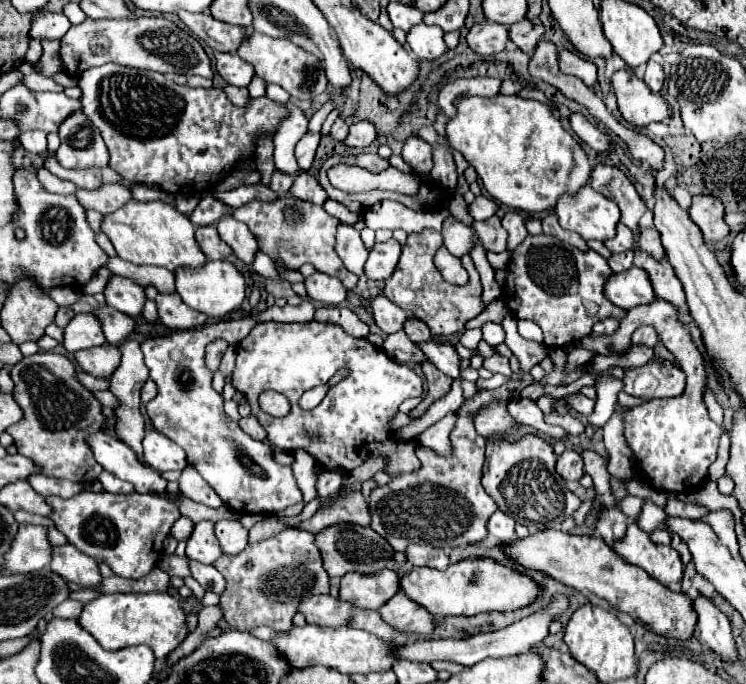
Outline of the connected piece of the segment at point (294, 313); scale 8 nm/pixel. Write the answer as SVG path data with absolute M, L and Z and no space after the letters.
M304 299L298 306L274 305L243 319L217 321L199 329L173 331L163 337L147 337L141 341L145 365L149 367L151 379L157 383L157 397L145 405L153 427L183 447L187 453L187 465L197 469L197 473L221 497L223 505L235 513L249 515L283 511L289 505L301 503L303 495L295 483L291 467L273 459L273 447L267 441L253 439L239 427L237 421L225 415L223 397L213 389L213 373L205 365L205 347L215 339L239 343L255 323L308 322L314 319L314 313L312 302Z

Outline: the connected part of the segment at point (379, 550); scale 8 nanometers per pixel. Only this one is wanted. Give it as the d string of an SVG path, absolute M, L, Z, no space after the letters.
M337 523L337 525L325 527L315 535L315 545L321 551L323 567L331 579L335 577L341 579L349 571L357 571L357 573L379 571L393 557L393 549L385 539L381 539L371 527L359 527L355 523Z

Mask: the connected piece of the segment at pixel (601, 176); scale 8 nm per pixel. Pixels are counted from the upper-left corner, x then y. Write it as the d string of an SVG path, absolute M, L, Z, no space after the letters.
M599 163L599 165L595 165L595 169L591 173L591 185L595 191L601 191L603 195L611 197L619 205L619 209L621 209L619 221L637 235L639 219L647 211L647 207L641 201L641 197L637 195L631 181L625 177L625 173L613 165Z

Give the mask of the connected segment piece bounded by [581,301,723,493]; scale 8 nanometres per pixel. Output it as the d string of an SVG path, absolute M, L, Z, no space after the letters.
M651 301L649 305L633 307L623 317L621 327L615 335L587 337L581 341L581 345L601 355L611 353L607 347L613 347L617 349L617 353L621 353L623 347L631 345L629 343L631 333L641 325L653 325L657 329L661 343L675 355L677 365L687 375L687 387L683 395L679 397L653 399L649 403L637 405L625 411L625 417L623 417L625 441L635 455L635 463L641 469L643 483L647 483L649 487L665 491L665 493L685 493L689 489L699 489L707 481L707 469L717 457L719 437L723 429L715 421L709 419L709 413L703 401L703 393L707 385L705 359L693 345L689 329L677 321L677 311L665 301Z

